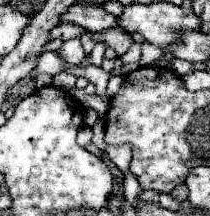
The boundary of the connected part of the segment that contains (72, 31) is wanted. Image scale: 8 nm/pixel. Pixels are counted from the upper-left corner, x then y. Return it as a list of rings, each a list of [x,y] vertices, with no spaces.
[[[60,22],[58,26],[54,26],[48,34],[48,42],[52,40],[70,40],[70,38],[80,38],[86,30],[82,30],[80,26],[76,24],[70,24],[70,22]]]

